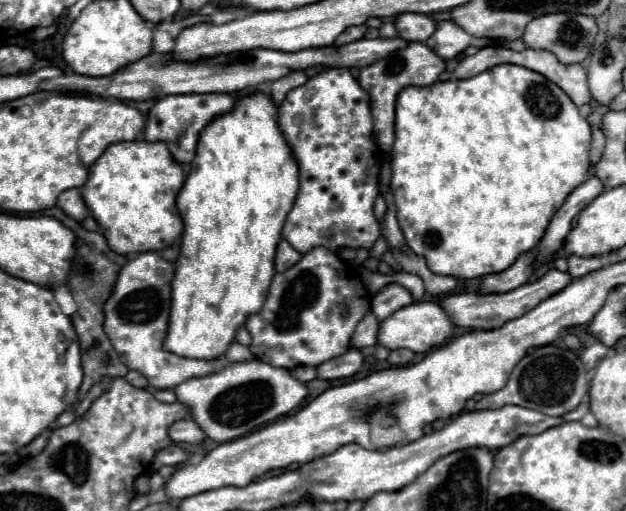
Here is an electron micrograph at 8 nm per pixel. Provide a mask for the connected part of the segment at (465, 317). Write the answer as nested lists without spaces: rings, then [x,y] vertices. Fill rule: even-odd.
[[[550,269],[546,275],[542,275],[536,281],[530,281],[518,289],[506,291],[506,293],[454,293],[454,295],[446,295],[444,299],[440,299],[440,305],[448,311],[450,319],[454,325],[458,327],[472,327],[472,329],[496,329],[502,323],[516,319],[520,315],[524,315],[528,309],[536,307],[540,301],[544,301],[546,297],[550,297],[552,293],[558,293],[560,289],[564,289],[568,283],[572,281],[572,277],[568,273],[562,273],[558,269]]]

